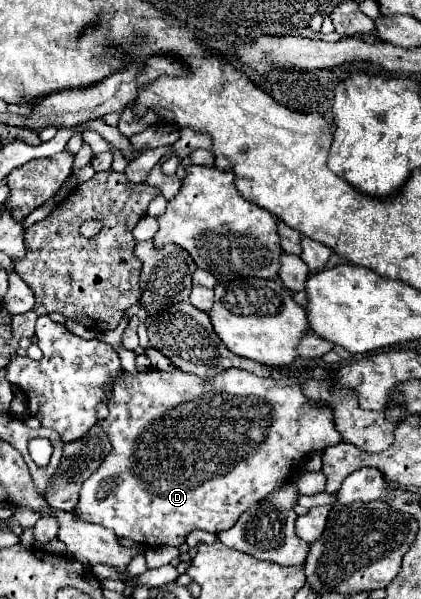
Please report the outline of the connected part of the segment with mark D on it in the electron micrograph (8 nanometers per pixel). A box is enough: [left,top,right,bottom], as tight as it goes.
[75,370,341,546]

